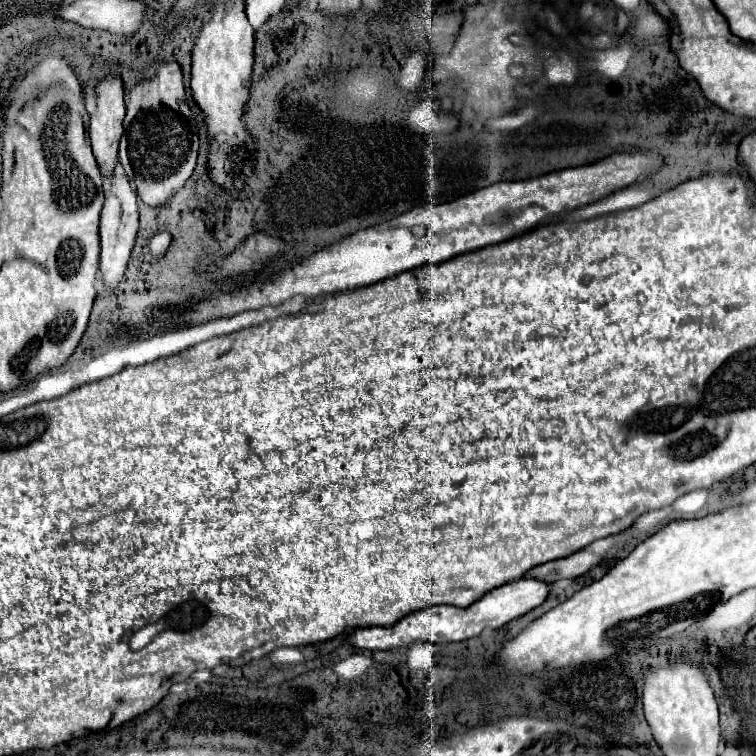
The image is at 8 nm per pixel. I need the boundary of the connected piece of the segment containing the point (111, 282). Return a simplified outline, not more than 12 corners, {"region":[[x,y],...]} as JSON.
{"region":[[121,168],[105,180],[101,272],[123,280],[135,244],[137,192]]}

